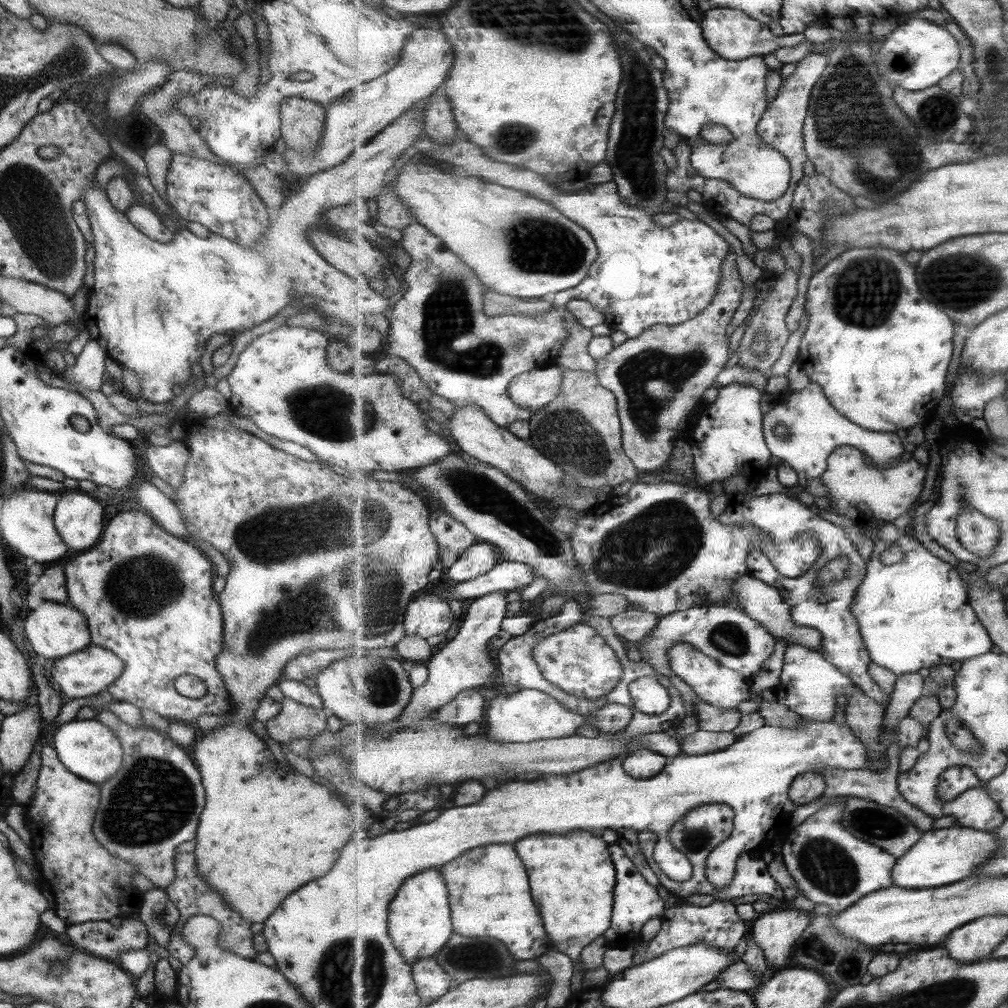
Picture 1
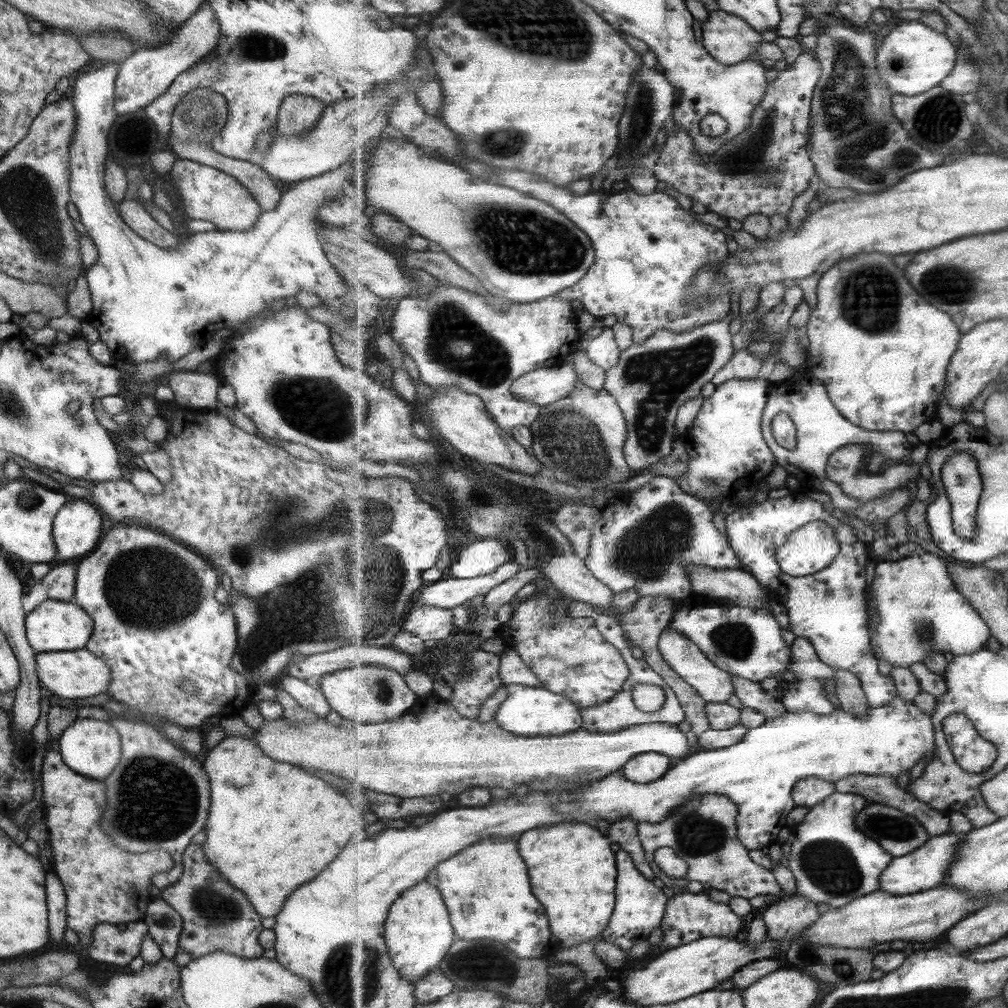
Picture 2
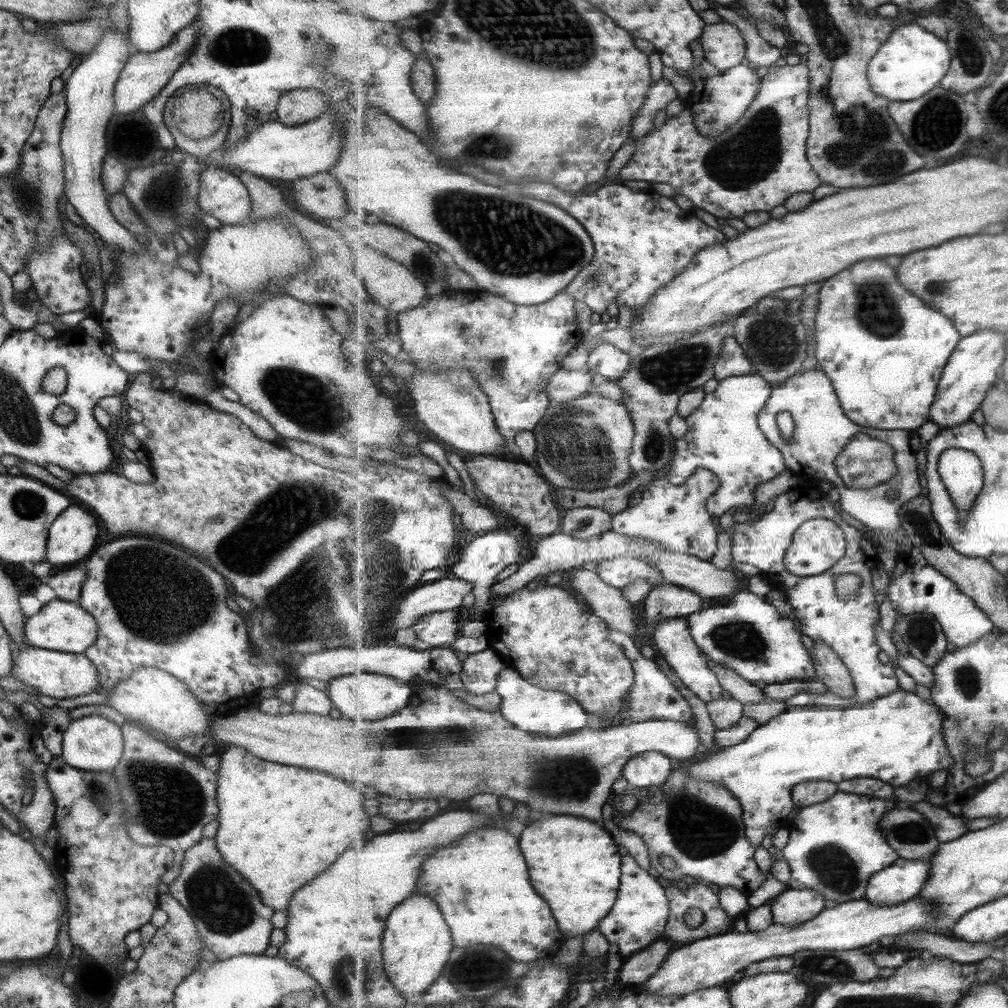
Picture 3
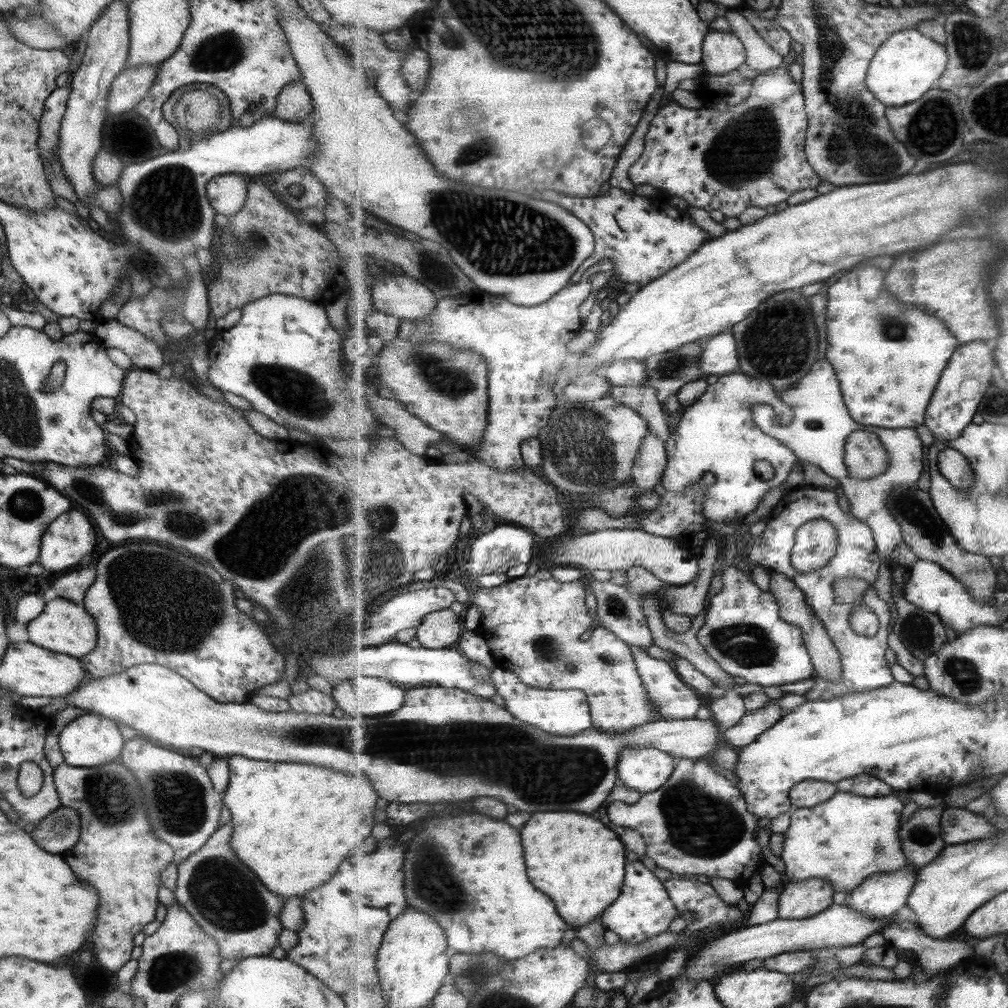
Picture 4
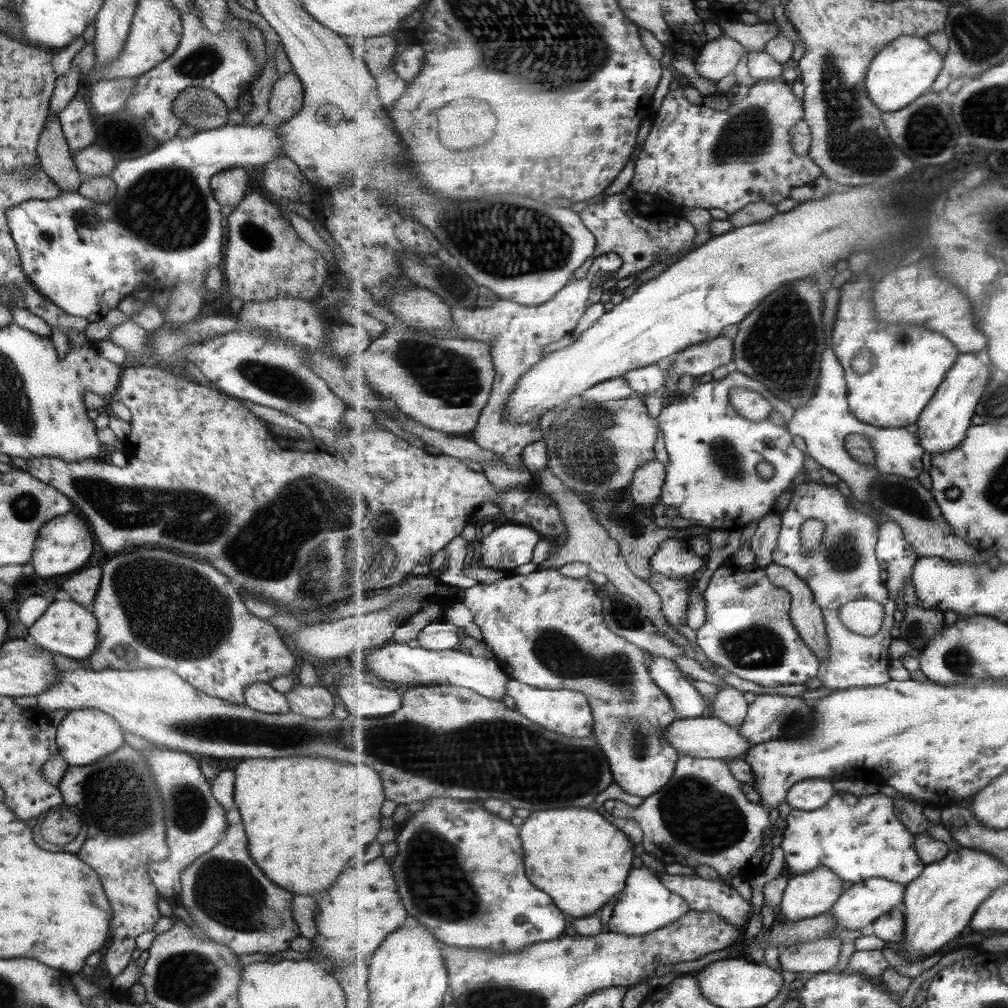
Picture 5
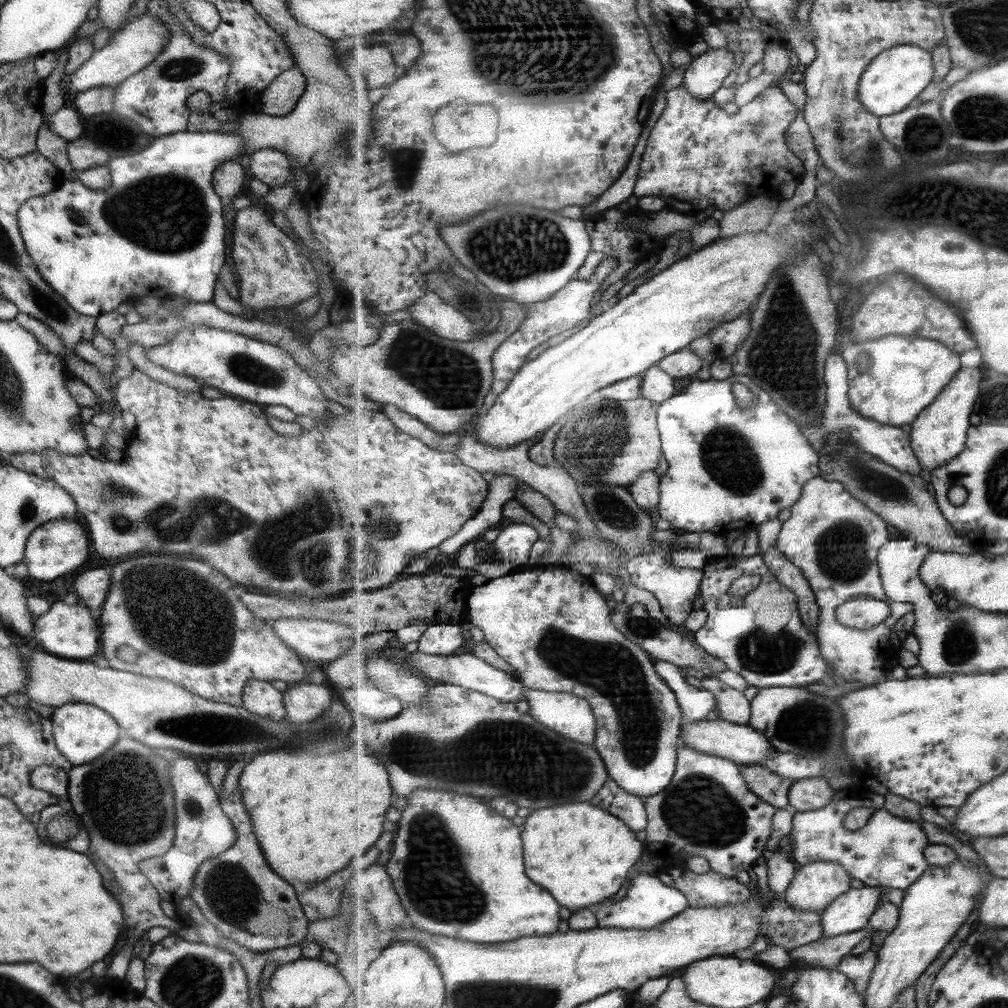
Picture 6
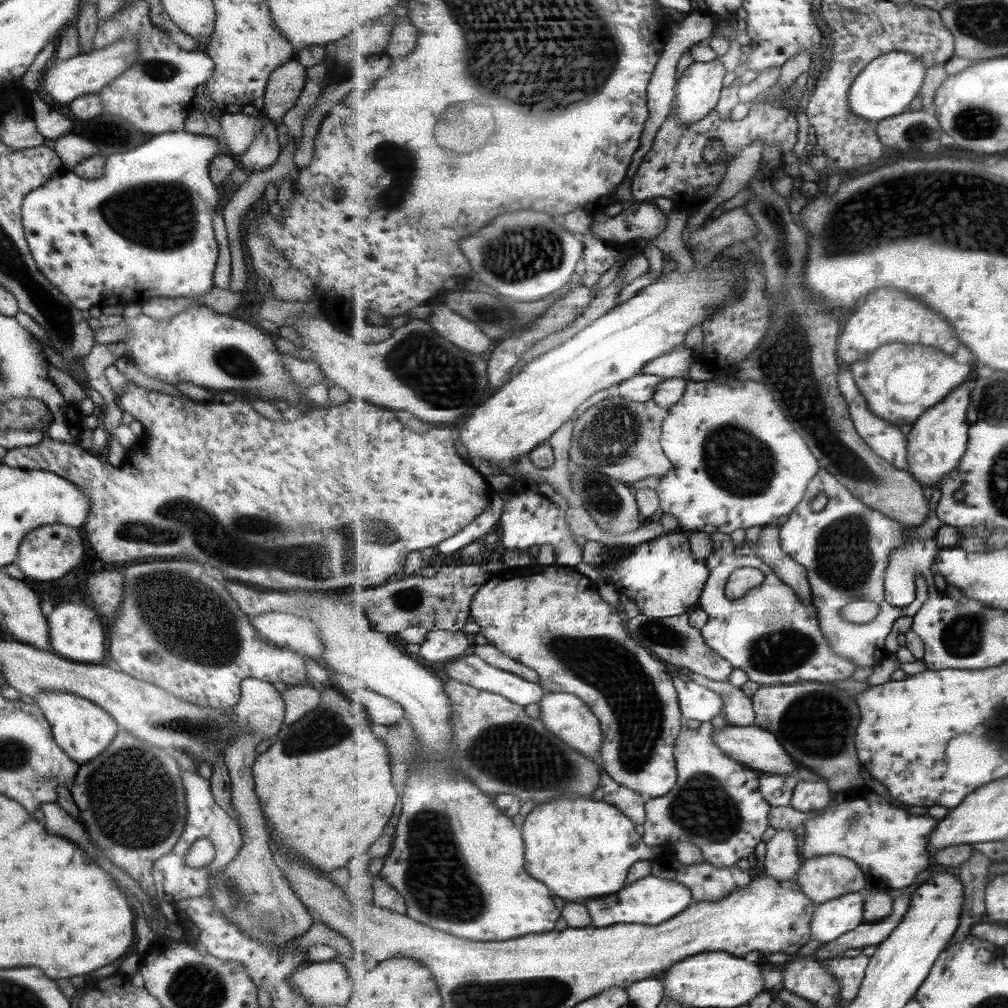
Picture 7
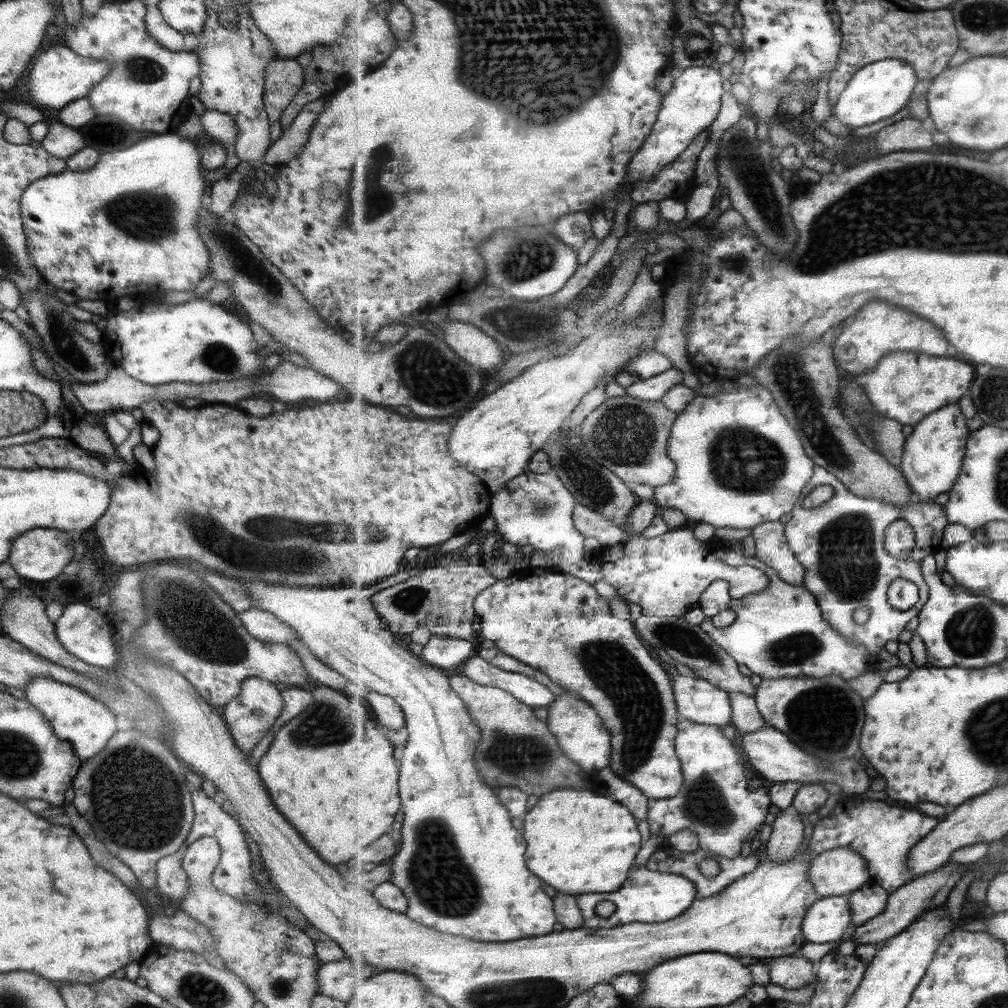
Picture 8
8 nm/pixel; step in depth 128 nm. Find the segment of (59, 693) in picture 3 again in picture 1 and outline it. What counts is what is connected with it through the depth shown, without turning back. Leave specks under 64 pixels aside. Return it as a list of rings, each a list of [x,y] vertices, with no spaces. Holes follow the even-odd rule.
[[[89,644],[85,648],[67,656],[53,659],[49,680],[59,685],[59,692],[67,698],[82,698],[103,692],[123,671],[123,662],[111,652],[97,644]]]

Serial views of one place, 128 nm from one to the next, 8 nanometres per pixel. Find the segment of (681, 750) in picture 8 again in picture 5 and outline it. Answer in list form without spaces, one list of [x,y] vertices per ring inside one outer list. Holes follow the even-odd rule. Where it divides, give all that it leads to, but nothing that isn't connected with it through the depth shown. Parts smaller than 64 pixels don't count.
[[[681,755],[672,780],[659,792],[648,796],[641,807],[632,808],[625,802],[608,801],[607,810],[614,816],[633,818],[640,822],[644,832],[644,850],[649,854],[655,854],[659,860],[667,864],[683,864],[694,869],[701,865],[709,865],[722,876],[723,880],[730,882],[732,878],[739,876],[748,882],[762,873],[761,860],[765,856],[763,846],[768,840],[765,830],[770,828],[774,831],[775,824],[771,822],[772,812],[764,808],[761,802],[753,803],[747,800],[743,785],[735,778],[729,762],[725,760],[701,760]]]

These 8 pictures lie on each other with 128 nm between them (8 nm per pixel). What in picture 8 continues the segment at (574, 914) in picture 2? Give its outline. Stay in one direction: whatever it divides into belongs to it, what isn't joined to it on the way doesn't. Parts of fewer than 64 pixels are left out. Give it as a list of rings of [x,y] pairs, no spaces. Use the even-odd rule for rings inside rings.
[[[563,788],[549,792],[547,798],[543,796],[541,802],[525,816],[529,868],[565,894],[618,892],[641,850],[643,836],[637,823],[638,819],[628,806],[607,796],[599,796],[596,791]]]

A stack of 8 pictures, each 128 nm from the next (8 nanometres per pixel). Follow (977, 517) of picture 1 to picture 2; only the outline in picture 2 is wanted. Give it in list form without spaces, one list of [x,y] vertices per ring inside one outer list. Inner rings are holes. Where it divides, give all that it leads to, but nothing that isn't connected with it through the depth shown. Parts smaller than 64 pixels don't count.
[[[955,453],[944,462],[941,480],[952,502],[952,517],[957,535],[972,540],[977,535],[977,515],[984,491],[979,461],[973,453]]]

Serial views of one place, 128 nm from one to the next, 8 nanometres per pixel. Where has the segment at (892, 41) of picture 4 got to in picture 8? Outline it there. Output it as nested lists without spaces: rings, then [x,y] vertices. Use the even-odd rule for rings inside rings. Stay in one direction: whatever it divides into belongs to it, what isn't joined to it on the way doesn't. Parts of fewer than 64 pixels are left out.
[[[889,58],[864,66],[849,81],[839,102],[835,105],[835,114],[845,126],[851,128],[859,129],[861,126],[867,128],[871,124],[891,122],[897,119],[899,114],[904,114],[919,79],[913,65],[901,58]]]

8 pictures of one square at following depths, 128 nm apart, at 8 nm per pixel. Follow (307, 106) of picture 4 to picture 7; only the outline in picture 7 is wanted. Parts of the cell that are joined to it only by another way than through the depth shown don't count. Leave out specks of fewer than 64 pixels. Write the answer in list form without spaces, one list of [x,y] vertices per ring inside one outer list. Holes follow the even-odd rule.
[[[292,58],[269,73],[262,109],[276,126],[282,124],[281,119],[285,112],[293,108],[305,84],[305,69]]]

